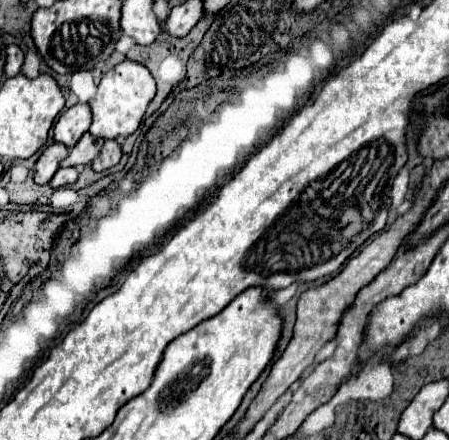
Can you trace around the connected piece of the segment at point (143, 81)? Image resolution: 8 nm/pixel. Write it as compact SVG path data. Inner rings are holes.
M123 61L115 65L111 71L107 71L97 87L97 95L89 101L93 111L93 123L89 127L91 135L103 137L103 139L117 139L117 137L129 137L137 131L141 125L141 119L145 115L147 105L155 97L155 79L147 71L145 65L137 61Z

